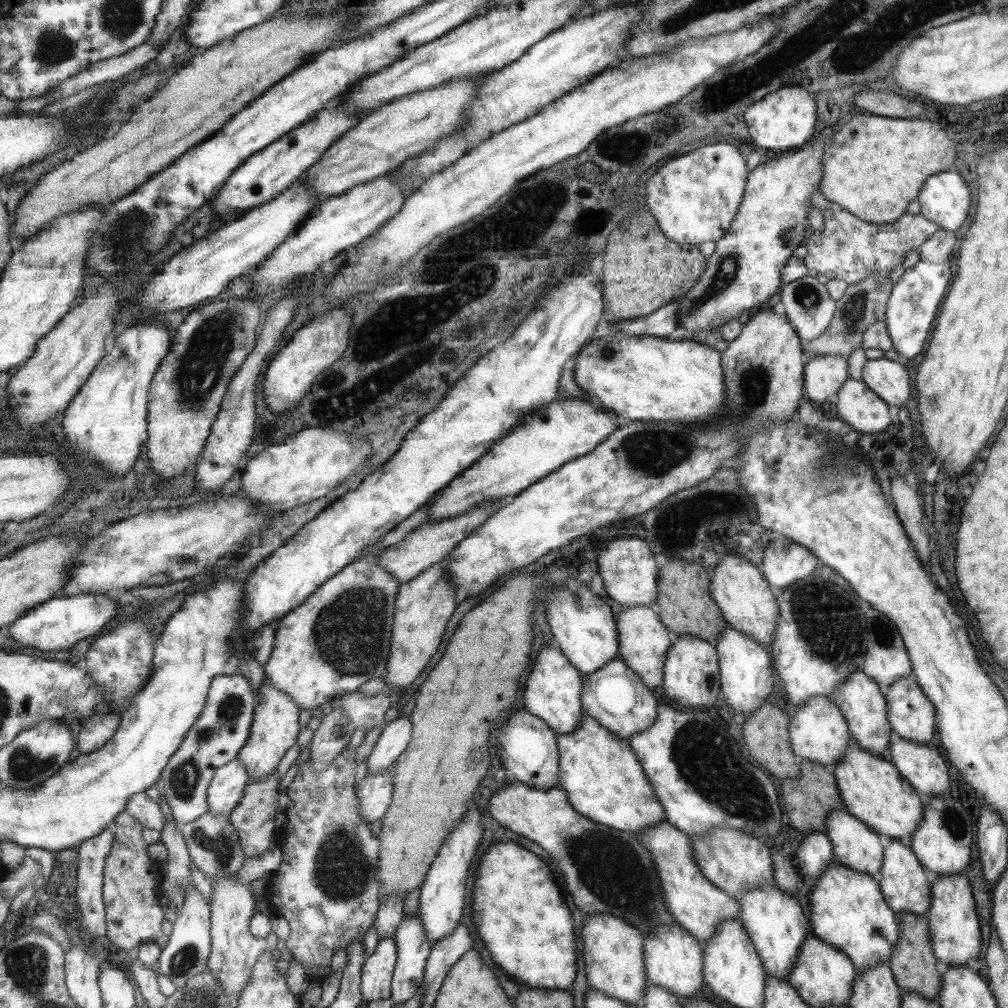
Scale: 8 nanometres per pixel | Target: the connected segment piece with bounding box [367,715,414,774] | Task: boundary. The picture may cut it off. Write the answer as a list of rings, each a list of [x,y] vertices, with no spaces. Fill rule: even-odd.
[[[411,715],[408,718],[400,716],[388,723],[367,758],[367,772],[373,774],[392,768],[393,764],[409,749],[413,740],[413,731]]]

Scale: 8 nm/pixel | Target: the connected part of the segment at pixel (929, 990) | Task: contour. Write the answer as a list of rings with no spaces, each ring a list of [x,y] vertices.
[[[897,914],[897,922],[900,927],[900,938],[897,939],[886,963],[892,969],[892,976],[899,985],[901,992],[911,992],[924,997],[927,1000],[937,1000],[940,994],[941,976],[935,968],[935,958],[931,952],[931,934],[928,929],[928,920],[925,915]]]

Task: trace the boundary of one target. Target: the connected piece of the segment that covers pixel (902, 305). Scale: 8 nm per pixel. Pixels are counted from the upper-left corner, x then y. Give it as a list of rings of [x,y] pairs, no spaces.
[[[917,261],[914,266],[905,269],[903,275],[895,285],[887,302],[887,310],[884,312],[884,323],[889,338],[892,340],[892,349],[900,355],[913,358],[917,352],[923,350],[923,344],[929,336],[931,324],[935,320],[935,314],[939,310],[939,304],[945,296],[951,270],[945,262],[921,262]]]

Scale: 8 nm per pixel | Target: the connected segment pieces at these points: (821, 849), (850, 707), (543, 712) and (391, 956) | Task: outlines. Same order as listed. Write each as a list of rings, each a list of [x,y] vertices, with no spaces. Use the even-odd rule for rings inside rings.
[[[817,831],[804,834],[795,854],[795,869],[803,882],[813,882],[813,878],[818,878],[836,860],[829,838]]]
[[[857,670],[845,678],[845,683],[839,685],[828,700],[833,702],[845,716],[854,742],[869,754],[881,757],[881,754],[887,750],[887,744],[890,741],[889,734],[892,732],[887,722],[888,714],[885,714],[886,701],[883,700],[883,694],[877,690],[877,686],[873,684],[872,678]]]
[[[554,642],[547,643],[541,650],[541,656],[535,658],[533,671],[527,677],[525,690],[522,690],[522,700],[525,710],[545,720],[546,725],[555,729],[558,734],[575,732],[585,714],[581,695],[584,692],[584,676],[569,657]]]
[[[387,937],[378,942],[373,956],[366,960],[362,976],[362,993],[369,1002],[392,998],[394,972],[398,962],[396,939]]]

